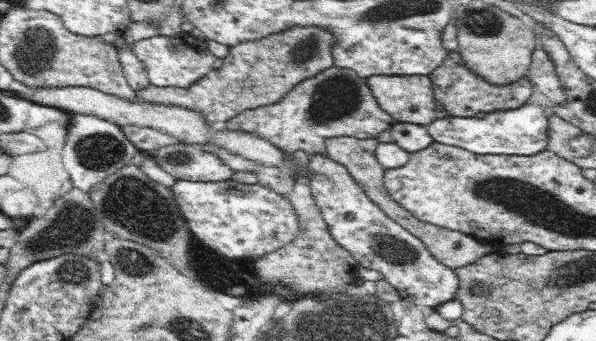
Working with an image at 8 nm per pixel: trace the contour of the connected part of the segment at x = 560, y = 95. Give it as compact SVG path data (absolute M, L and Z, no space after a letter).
M536 45L535 52L532 52L532 62L527 77L554 105L566 104L566 94L560 78L556 75L554 63L539 45Z

